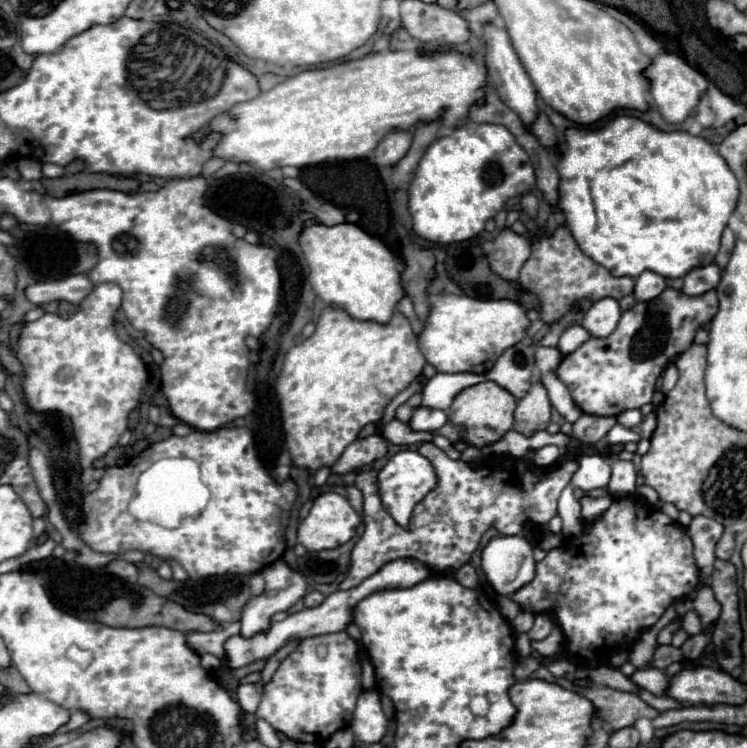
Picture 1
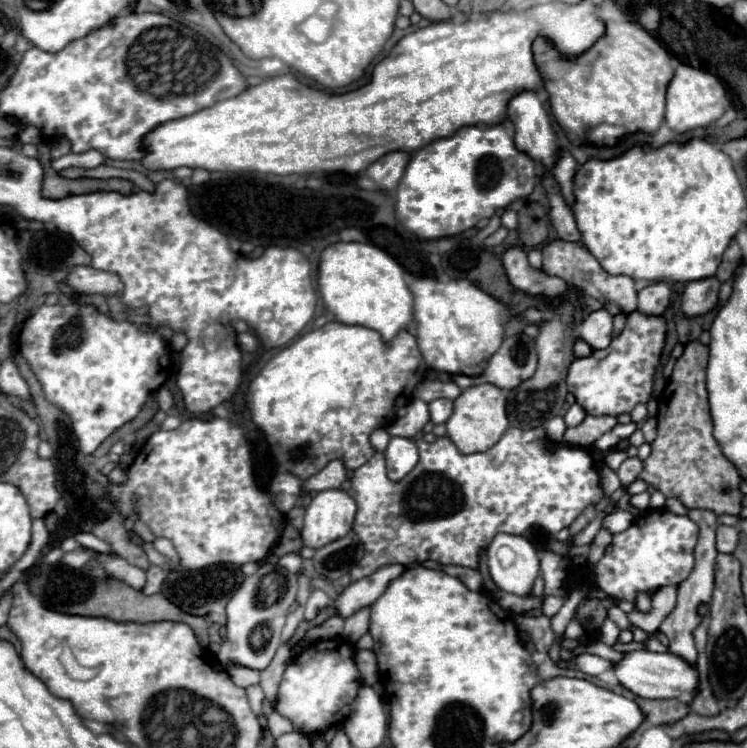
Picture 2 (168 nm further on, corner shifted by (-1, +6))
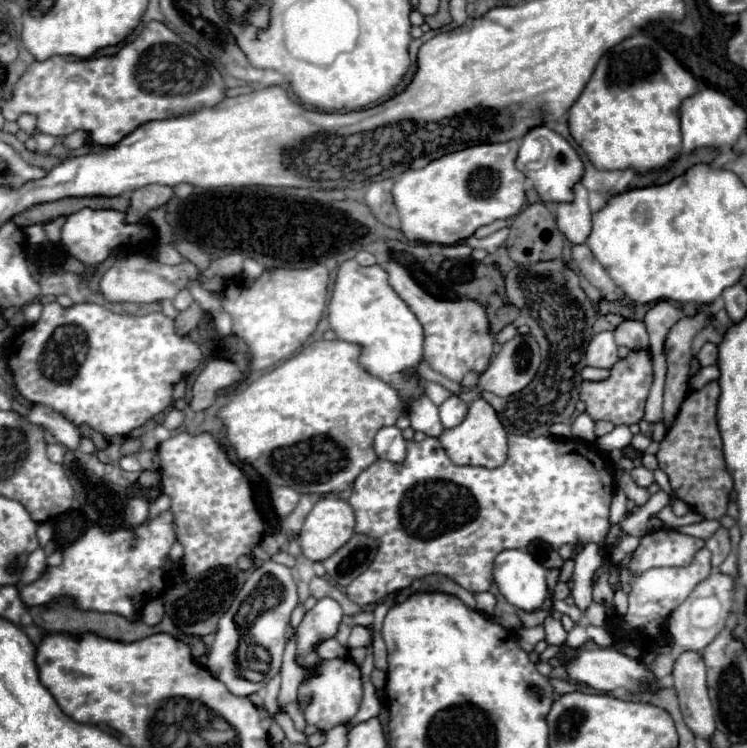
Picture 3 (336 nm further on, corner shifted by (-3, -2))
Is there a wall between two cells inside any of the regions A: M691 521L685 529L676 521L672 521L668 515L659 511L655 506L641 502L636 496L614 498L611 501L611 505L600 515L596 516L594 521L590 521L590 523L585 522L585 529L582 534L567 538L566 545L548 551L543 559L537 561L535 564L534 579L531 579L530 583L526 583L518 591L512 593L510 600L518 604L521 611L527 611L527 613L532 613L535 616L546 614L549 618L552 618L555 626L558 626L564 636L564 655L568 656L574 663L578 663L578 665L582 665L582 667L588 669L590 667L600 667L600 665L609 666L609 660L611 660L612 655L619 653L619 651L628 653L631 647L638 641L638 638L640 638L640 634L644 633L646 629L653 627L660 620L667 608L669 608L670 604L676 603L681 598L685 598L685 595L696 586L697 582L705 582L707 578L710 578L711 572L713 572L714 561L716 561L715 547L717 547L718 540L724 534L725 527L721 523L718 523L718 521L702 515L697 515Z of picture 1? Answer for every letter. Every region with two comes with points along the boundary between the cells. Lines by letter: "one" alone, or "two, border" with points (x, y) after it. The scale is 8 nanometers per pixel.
A: two, border (686, 529), (692, 543), (692, 554), (700, 580)

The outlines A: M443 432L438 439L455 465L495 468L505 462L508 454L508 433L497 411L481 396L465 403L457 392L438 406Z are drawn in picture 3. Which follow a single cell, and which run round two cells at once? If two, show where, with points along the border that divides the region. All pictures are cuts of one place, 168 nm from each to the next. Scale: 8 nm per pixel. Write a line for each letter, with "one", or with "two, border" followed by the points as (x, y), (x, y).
A: two, border (468, 403), (464, 417), (454, 426), (444, 429)

